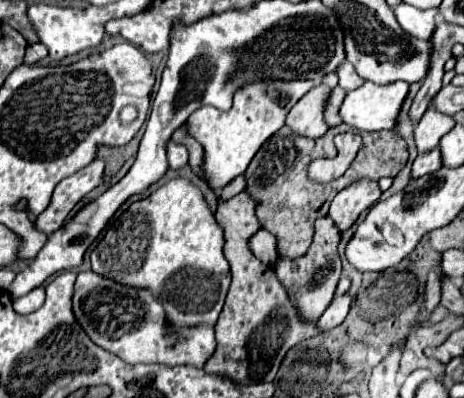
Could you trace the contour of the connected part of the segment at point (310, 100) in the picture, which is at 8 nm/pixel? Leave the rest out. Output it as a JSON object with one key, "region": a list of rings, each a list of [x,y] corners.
{"region":[[[316,85],[314,89],[310,89],[288,113],[286,125],[290,125],[292,131],[298,131],[300,135],[306,135],[310,139],[322,137],[328,131],[324,109],[330,93],[332,89],[328,85]]]}

